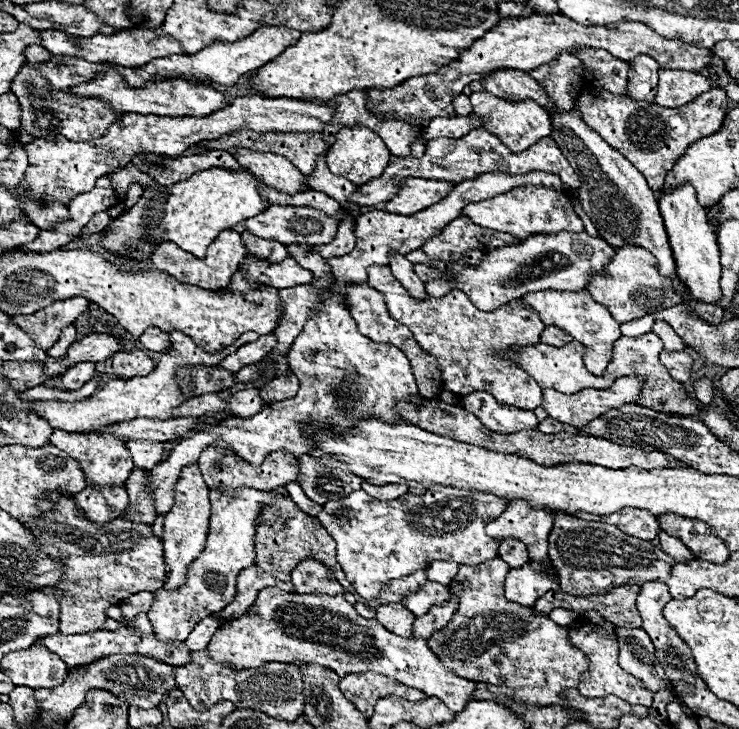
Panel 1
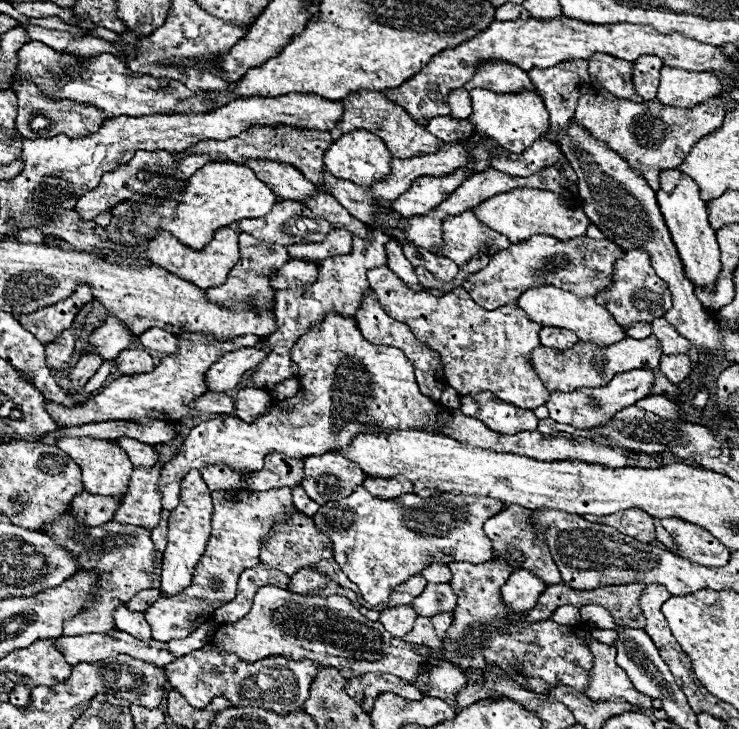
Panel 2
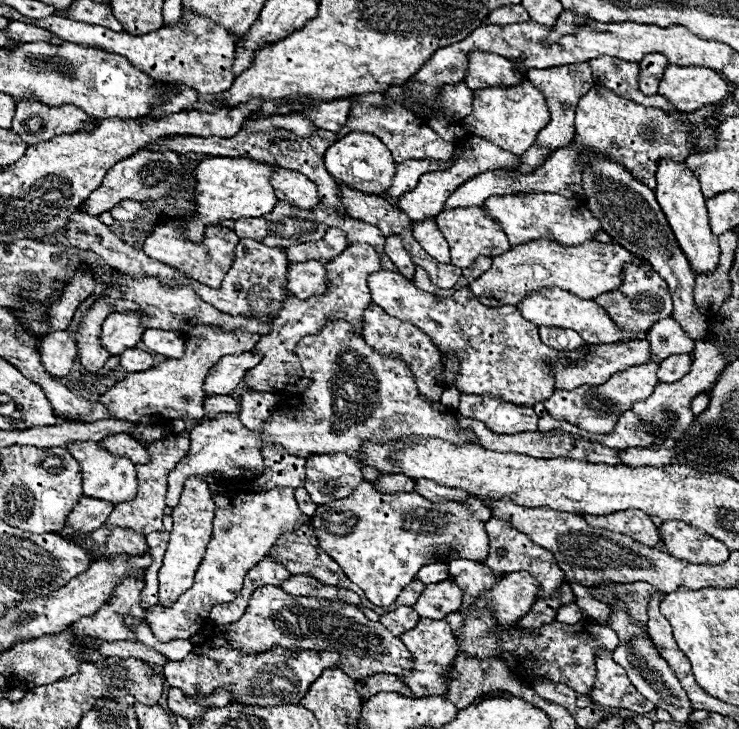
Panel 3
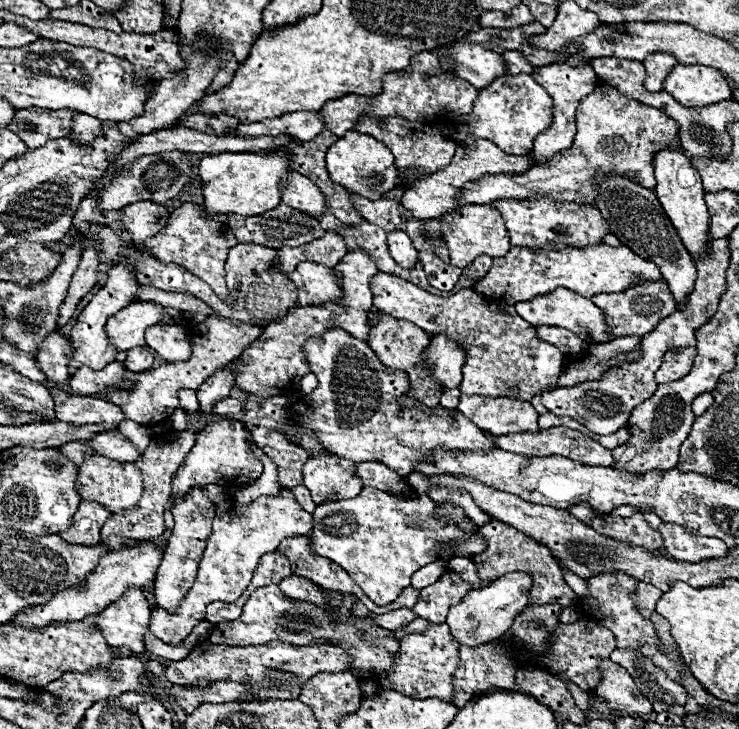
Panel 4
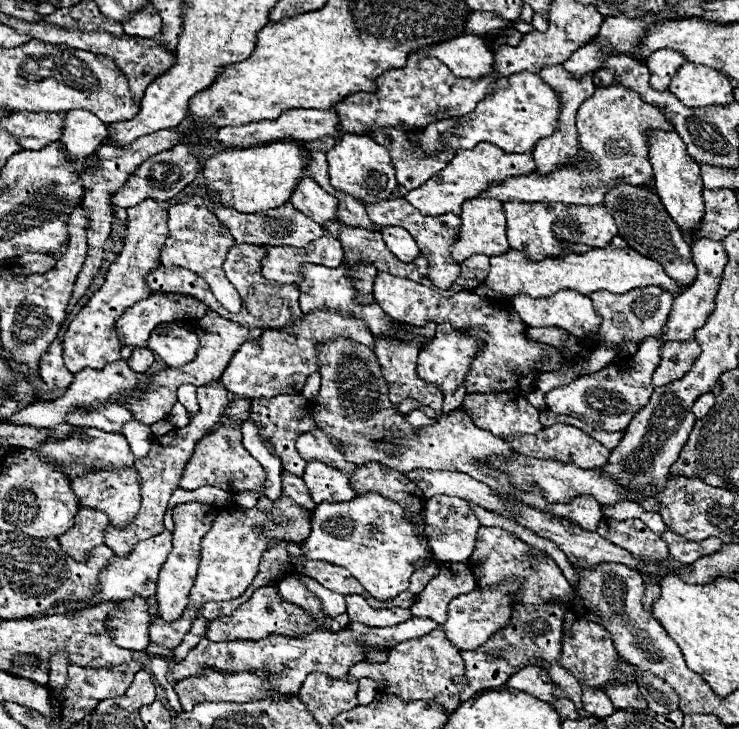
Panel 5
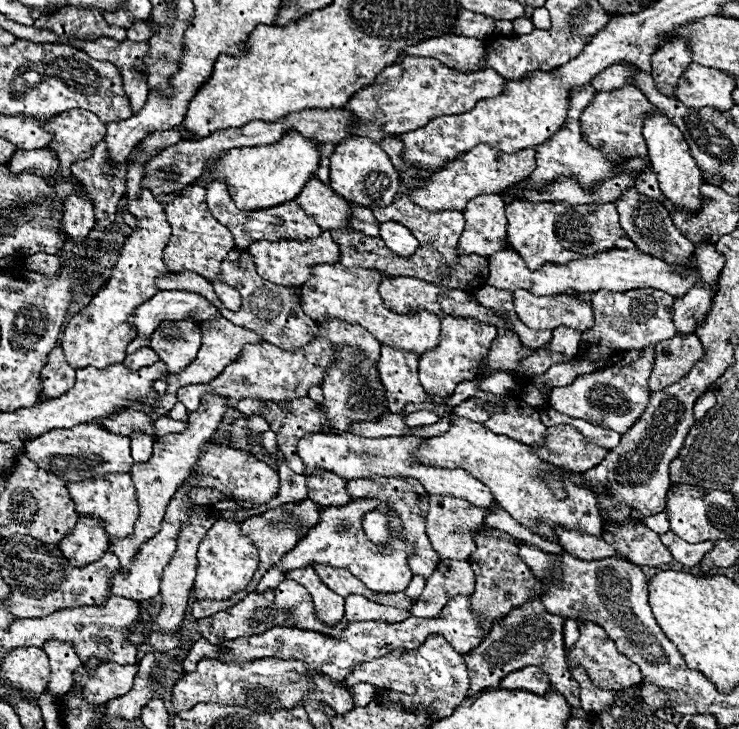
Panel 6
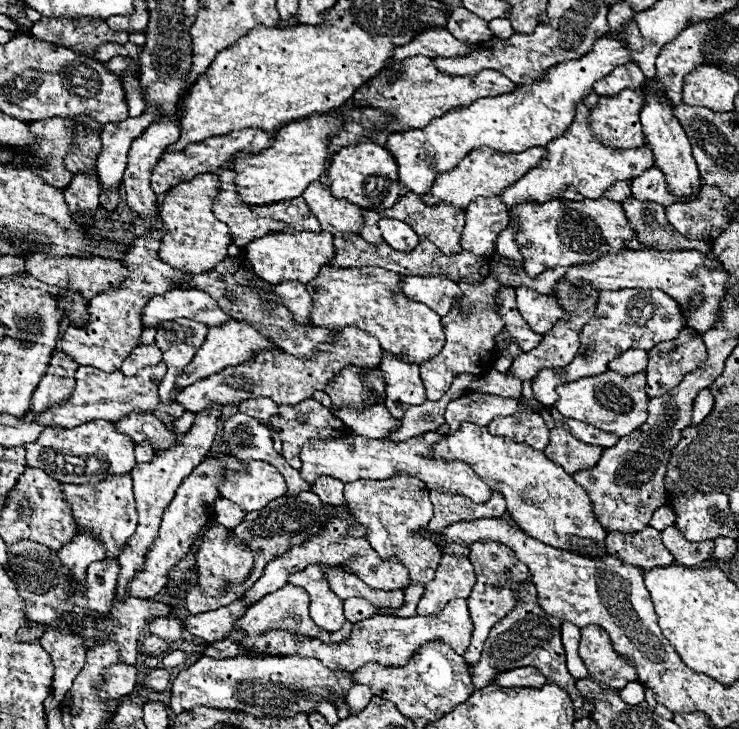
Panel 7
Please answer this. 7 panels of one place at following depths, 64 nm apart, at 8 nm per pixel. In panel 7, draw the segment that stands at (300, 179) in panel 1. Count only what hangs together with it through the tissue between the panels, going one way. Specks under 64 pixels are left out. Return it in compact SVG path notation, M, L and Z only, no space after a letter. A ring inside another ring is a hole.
M322 182L310 184L302 198L308 202L310 210L326 232L358 234L364 226L364 210L346 200L336 200L330 196L330 188Z

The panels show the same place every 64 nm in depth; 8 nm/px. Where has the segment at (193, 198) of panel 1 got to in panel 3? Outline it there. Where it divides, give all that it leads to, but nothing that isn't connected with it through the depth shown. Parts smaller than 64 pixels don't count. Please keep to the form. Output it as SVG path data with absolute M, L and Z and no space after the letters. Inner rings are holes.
M210 156L196 166L196 208L194 218L184 228L184 234L190 240L202 240L204 228L208 224L218 224L220 220L238 220L238 218L260 218L276 206L276 196L272 188L272 176L276 164L256 162L250 158L230 158L230 156Z

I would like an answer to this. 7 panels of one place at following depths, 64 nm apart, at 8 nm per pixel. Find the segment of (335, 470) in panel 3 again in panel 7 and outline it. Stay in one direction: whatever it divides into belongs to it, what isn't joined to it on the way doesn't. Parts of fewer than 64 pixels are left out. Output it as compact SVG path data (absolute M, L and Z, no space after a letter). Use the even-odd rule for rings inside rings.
M320 476L312 488L310 488L314 494L320 496L322 502L326 504L334 504L334 506L340 506L344 504L344 496L342 496L342 490L344 490L344 484L340 480L334 480L332 476Z

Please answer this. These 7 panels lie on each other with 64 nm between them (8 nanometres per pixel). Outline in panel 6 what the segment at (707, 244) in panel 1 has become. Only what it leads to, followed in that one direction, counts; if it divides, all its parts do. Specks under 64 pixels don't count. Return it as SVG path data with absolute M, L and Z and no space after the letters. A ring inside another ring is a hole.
M652 112L646 114L644 118L644 138L648 144L648 156L652 162L652 170L658 174L660 190L668 198L668 204L672 208L692 208L696 210L700 206L700 186L702 186L702 174L700 168L696 166L694 158L690 156L690 148L682 136L682 132L662 114L662 112Z

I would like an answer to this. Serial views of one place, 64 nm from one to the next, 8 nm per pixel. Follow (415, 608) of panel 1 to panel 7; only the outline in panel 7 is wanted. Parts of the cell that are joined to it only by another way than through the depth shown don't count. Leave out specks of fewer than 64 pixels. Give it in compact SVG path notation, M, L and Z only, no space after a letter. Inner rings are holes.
M442 554L442 560L436 568L436 576L430 584L426 584L416 612L420 616L438 614L450 600L468 598L474 584L476 576L468 558Z

